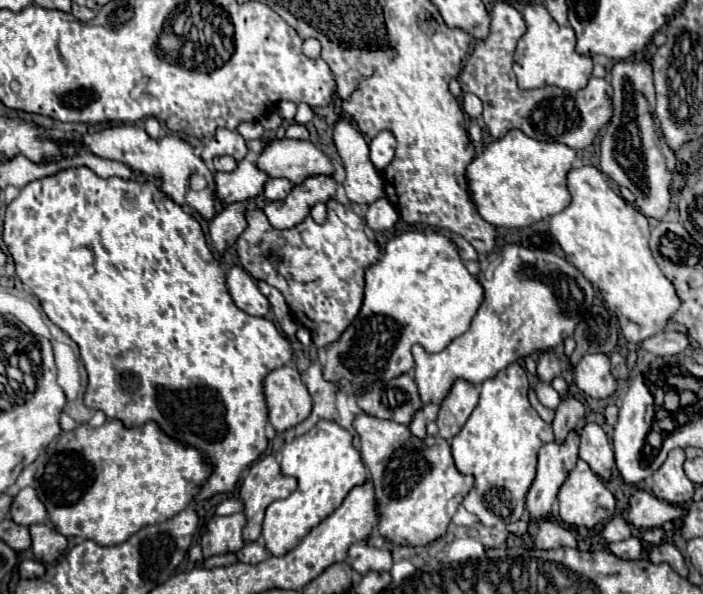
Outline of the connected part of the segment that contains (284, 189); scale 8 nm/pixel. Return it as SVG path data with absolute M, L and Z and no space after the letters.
M269 178L269 182L265 184L263 194L269 200L285 200L287 194L291 192L291 188L293 188L293 184L289 180L285 180L285 178Z

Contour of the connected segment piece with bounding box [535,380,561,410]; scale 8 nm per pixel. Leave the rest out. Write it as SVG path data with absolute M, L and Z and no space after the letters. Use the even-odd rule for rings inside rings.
M541 380L537 382L535 392L537 392L541 404L547 406L547 408L551 408L551 410L555 410L555 408L559 406L559 402L561 402L561 398L559 398L559 394L553 390L553 386L551 386L551 384L543 384Z

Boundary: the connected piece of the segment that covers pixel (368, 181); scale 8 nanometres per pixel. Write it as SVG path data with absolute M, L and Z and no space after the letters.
M337 120L333 128L333 142L347 172L343 186L349 200L355 204L373 204L383 198L383 178L369 160L369 146L363 134L351 122Z

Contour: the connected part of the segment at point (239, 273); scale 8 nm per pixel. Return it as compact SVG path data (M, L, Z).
M233 266L229 270L225 284L237 308L241 308L243 312L251 316L259 316L259 318L269 316L271 312L269 300L259 292L255 280L241 266Z

